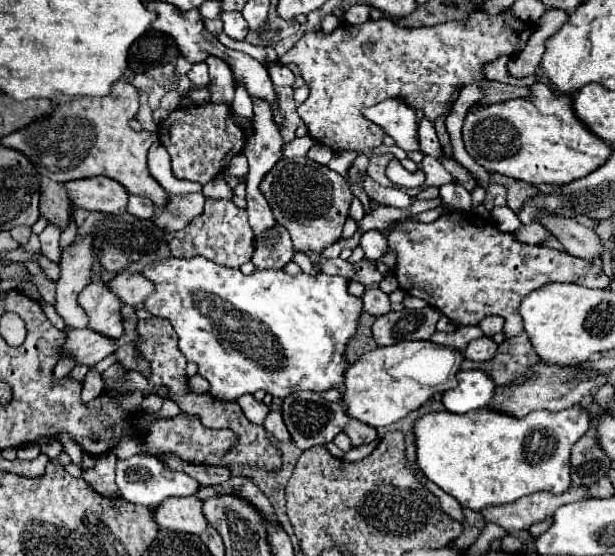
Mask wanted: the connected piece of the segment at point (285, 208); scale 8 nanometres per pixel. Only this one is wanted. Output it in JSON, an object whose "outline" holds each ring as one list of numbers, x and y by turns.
{"outline":[[306,157,280,159,262,181,262,193,268,199,276,221,290,231,296,251,320,253,342,239,342,225,348,217,354,193,346,179,328,165,314,163]]}

